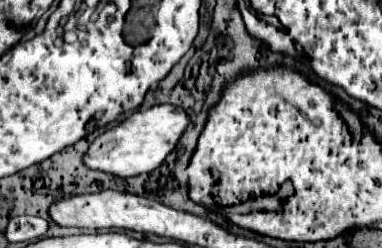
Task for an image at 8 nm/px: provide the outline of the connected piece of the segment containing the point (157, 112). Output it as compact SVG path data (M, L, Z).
M153 105L145 111L135 111L125 121L117 123L115 127L103 131L97 139L93 139L87 153L83 155L83 163L89 169L105 171L117 177L149 173L157 169L163 163L163 159L173 151L187 125L187 113L183 109L177 109L175 105Z

